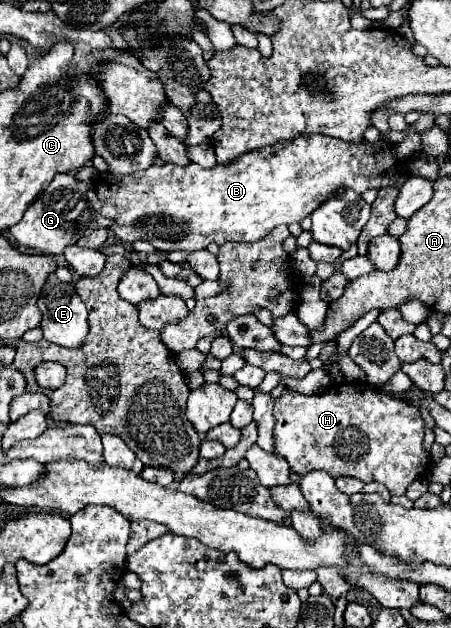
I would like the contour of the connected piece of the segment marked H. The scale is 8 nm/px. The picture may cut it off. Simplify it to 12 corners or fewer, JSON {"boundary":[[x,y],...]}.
{"boundary":[[366,383],[274,403],[274,453],[296,475],[426,475],[416,405]]}

